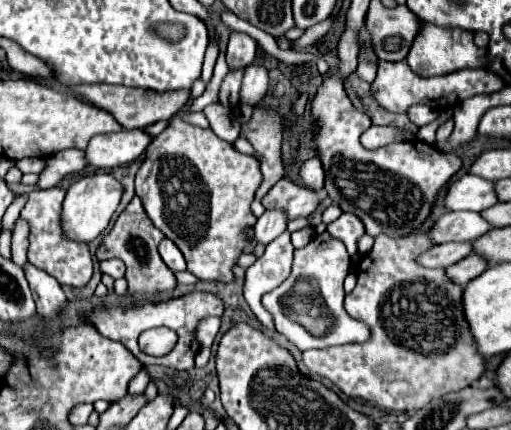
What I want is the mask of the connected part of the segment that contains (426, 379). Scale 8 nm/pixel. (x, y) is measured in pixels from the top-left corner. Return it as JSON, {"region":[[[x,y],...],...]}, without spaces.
{"region":[[[381,234],[375,238],[373,250],[357,264],[355,290],[345,296],[345,310],[351,318],[369,326],[371,338],[363,344],[305,350],[303,362],[311,374],[329,378],[349,398],[363,398],[379,410],[395,414],[427,406],[433,398],[463,390],[485,374],[485,356],[479,354],[463,312],[463,288],[449,282],[445,268],[417,266],[417,258],[431,246],[435,244],[425,234],[409,234],[405,238],[389,238]]]}

